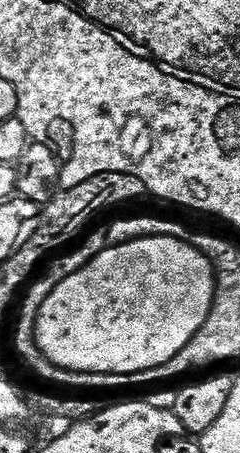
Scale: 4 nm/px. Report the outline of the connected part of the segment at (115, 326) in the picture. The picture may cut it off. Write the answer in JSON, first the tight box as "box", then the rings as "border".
{"box":[34,237,216,375],"border":[[[141,237],[134,241],[114,243],[111,247],[103,247],[102,250],[87,266],[84,266],[75,274],[68,275],[44,300],[43,307],[39,311],[38,319],[35,323],[34,333],[38,346],[42,354],[52,363],[56,363],[61,369],[68,371],[80,371],[81,373],[111,373],[112,375],[132,375],[136,371],[148,371],[168,363],[168,359],[176,359],[184,347],[204,327],[208,315],[214,306],[214,294],[216,292],[216,278],[214,275],[214,265],[205,253],[200,252],[196,247],[192,247],[188,242],[181,241],[175,237]]]}

